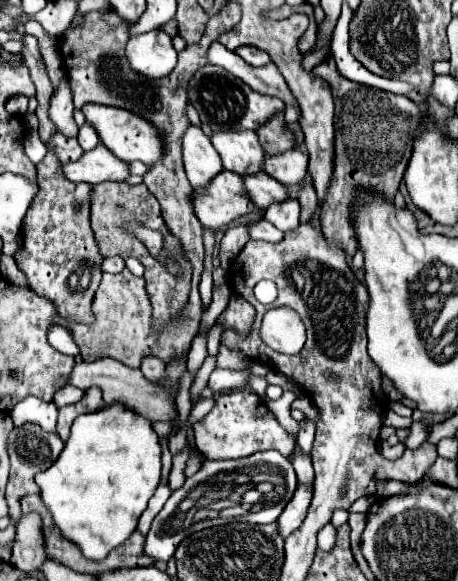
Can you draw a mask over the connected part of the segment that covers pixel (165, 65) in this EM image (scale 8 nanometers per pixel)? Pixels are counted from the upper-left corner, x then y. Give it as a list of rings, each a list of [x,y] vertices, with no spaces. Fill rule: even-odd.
[[[160,27],[154,31],[148,31],[148,33],[130,37],[130,41],[126,45],[126,57],[130,61],[130,67],[138,73],[144,73],[146,77],[164,77],[176,65],[176,49],[172,47],[172,37],[166,31],[162,31]]]

